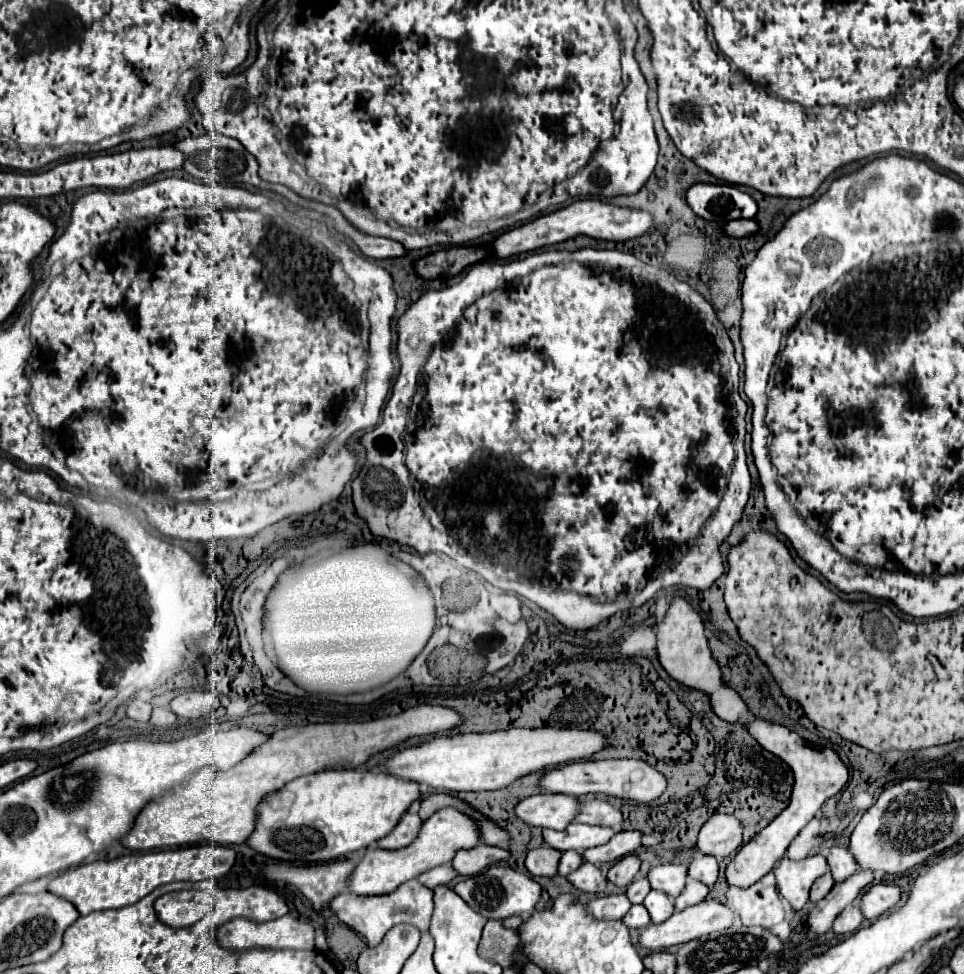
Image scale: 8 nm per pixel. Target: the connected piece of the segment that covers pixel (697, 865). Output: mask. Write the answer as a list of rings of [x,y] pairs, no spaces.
[[[697,856],[689,864],[689,876],[703,882],[703,884],[707,884],[707,886],[713,886],[717,876],[719,876],[717,860],[713,856]]]

